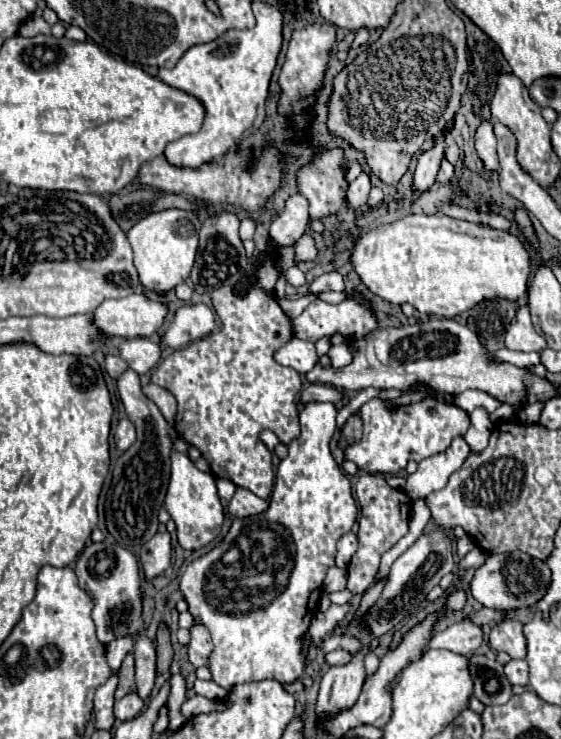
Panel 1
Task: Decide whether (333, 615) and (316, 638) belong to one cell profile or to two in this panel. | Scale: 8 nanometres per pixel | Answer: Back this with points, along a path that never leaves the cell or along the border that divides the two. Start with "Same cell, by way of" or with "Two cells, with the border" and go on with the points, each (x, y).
Same cell, by way of (325, 627)

